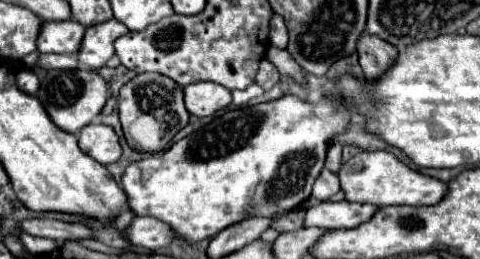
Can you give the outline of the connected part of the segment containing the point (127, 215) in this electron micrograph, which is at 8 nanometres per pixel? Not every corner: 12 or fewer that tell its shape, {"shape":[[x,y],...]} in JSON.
{"shape":[[126,208],[115,218],[113,225],[124,232],[135,214]]}

